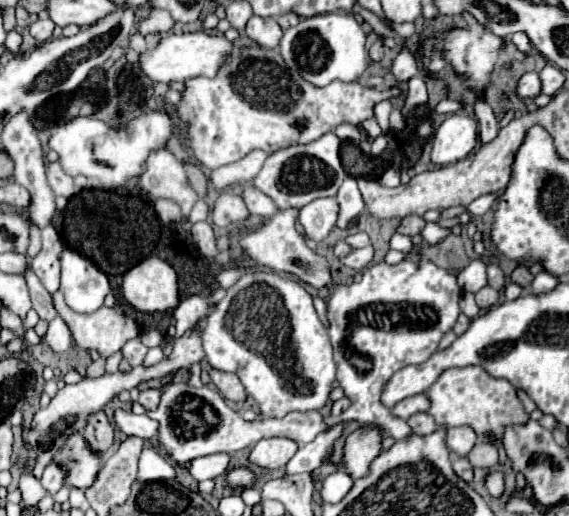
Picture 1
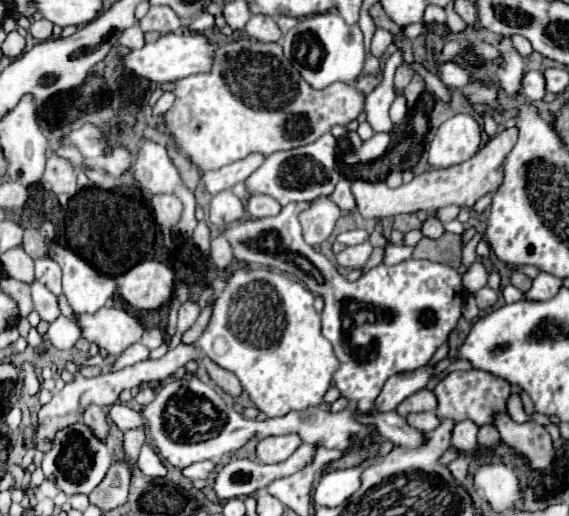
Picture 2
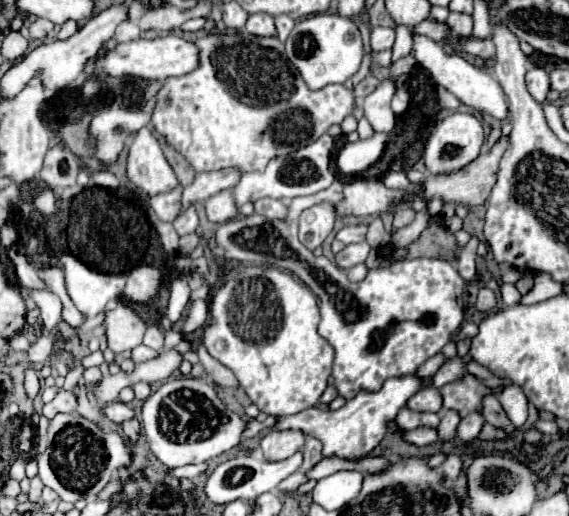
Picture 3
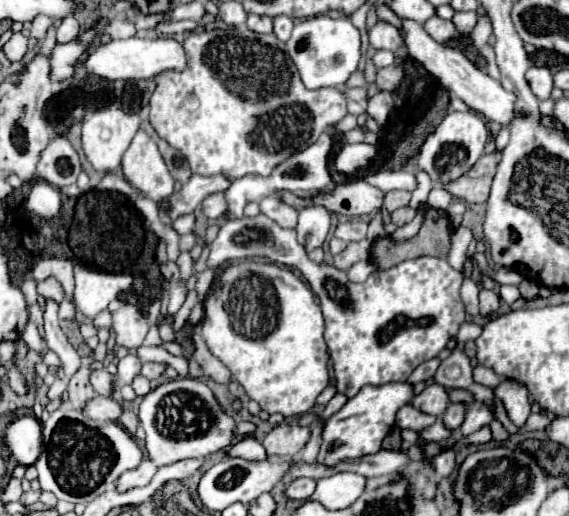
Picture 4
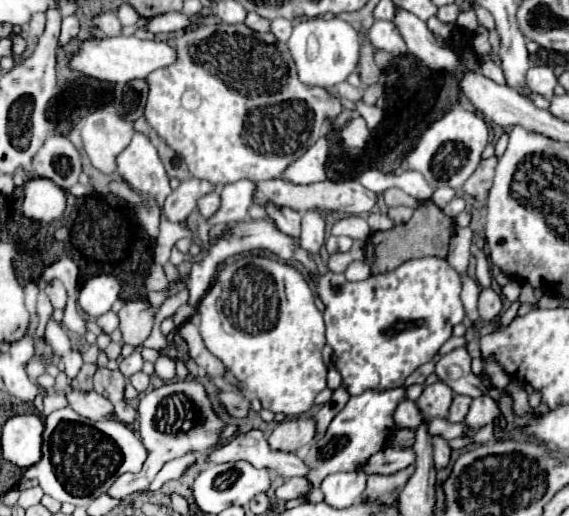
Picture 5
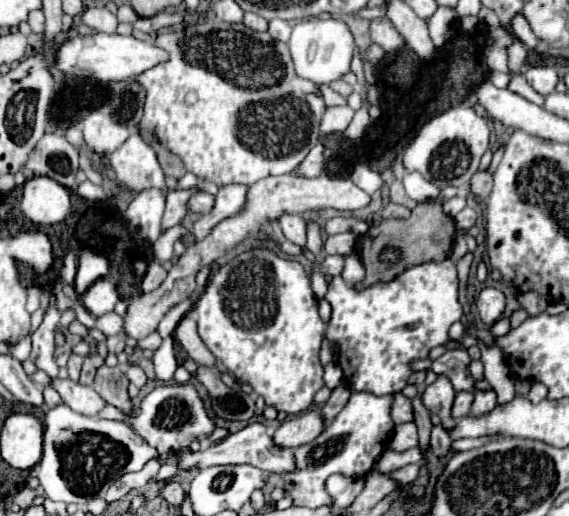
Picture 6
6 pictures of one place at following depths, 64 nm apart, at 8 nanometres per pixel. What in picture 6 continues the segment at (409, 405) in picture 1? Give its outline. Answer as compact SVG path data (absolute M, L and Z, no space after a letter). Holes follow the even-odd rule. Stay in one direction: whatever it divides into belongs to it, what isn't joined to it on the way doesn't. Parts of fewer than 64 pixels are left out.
M438 376L436 382L426 386L424 394L422 394L424 406L430 410L430 414L436 414L440 418L440 422L442 422L442 426L446 430L456 428L456 420L454 420L454 416L450 412L454 396L456 396L456 390L450 384L448 376Z

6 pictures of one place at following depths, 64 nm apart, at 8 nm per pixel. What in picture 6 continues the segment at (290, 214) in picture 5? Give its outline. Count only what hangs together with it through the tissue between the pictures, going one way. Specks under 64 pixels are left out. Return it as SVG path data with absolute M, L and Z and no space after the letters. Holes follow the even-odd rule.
M284 214L278 222L282 226L284 236L290 242L298 244L302 248L302 252L306 252L306 220L302 216L288 216L288 214Z

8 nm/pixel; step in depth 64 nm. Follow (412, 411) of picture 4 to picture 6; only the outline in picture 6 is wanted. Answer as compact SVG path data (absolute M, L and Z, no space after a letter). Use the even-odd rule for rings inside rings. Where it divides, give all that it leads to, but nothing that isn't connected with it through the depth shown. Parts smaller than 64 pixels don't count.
M402 392L392 394L392 420L394 424L404 424L404 422L414 420L410 398L406 398Z

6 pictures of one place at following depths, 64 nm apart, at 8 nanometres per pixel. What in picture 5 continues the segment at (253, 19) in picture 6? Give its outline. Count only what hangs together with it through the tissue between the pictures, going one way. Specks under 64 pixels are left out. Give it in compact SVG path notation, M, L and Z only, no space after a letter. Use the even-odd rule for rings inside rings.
M248 12L248 16L246 16L244 24L246 24L248 28L256 30L256 32L268 32L268 30L270 30L270 20L266 20L266 18L258 16L256 12Z

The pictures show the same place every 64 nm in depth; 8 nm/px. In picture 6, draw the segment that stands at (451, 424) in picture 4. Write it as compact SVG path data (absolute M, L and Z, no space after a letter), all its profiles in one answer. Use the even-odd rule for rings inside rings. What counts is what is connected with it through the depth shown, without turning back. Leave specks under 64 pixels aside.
M458 392L456 400L454 400L454 406L452 406L452 416L454 418L466 416L470 412L470 408L472 408L472 402L474 402L472 392Z

